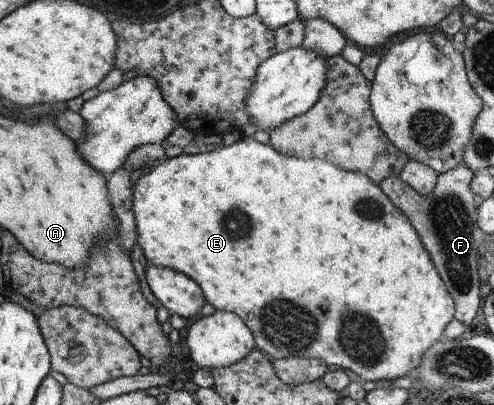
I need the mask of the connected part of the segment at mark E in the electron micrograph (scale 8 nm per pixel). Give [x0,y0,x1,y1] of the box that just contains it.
[131,136,454,382]

